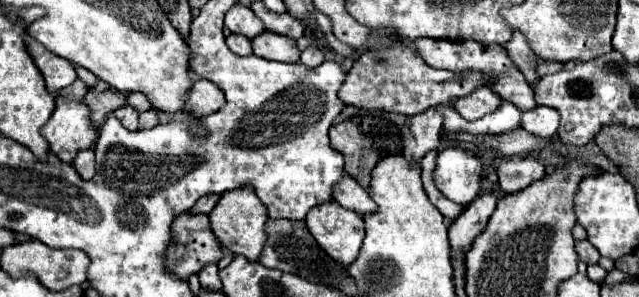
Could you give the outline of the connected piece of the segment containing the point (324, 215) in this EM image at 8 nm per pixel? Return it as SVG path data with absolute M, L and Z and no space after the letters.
M330 201L310 209L306 225L318 245L334 257L334 261L348 267L358 259L364 241L364 221L358 213Z

